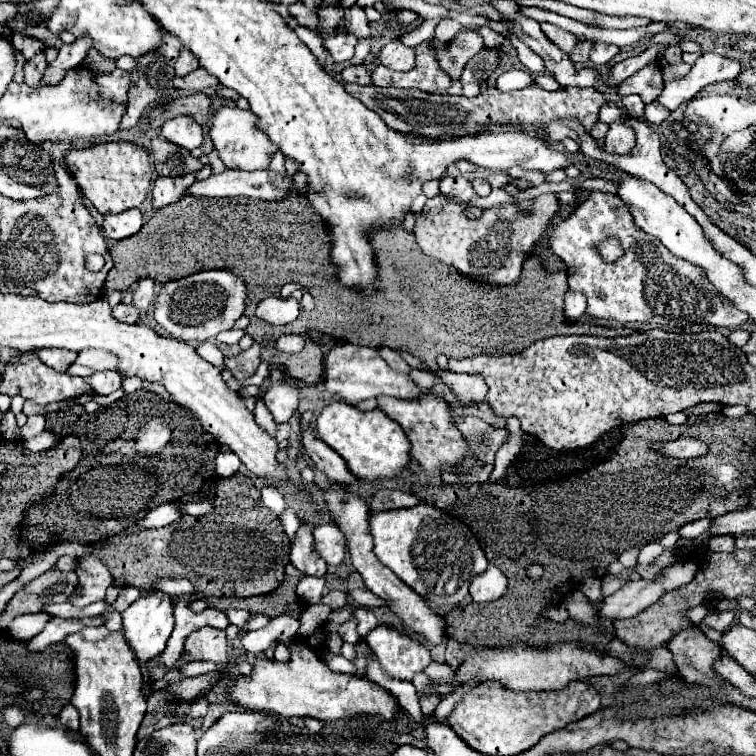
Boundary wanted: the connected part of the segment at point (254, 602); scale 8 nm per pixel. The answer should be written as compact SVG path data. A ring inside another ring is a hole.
M286 576L284 582L274 592L262 594L262 596L256 596L256 598L236 600L236 606L244 608L248 612L264 614L264 616L290 614L294 618L300 618L302 612L306 610L306 604L304 604L304 600L300 600L296 596L296 584L298 584L298 578Z

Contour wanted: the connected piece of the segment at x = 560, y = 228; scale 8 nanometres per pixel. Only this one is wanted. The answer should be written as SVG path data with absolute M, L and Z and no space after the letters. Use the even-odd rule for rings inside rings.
M592 192L586 202L582 202L566 220L558 222L556 226L548 228L550 234L550 248L556 256L560 256L568 268L568 282L570 292L580 292L588 300L586 318L594 322L610 322L610 324L626 324L626 322L642 322L652 326L690 326L690 324L712 324L712 326L724 326L734 328L748 320L746 312L736 310L728 300L720 296L720 292L710 284L706 278L706 272L702 268L684 262L682 258L674 256L664 244L660 244L658 238L646 234L634 224L634 218L628 210L628 206L620 200L616 194L602 194ZM616 238L620 246L624 248L624 256L620 256L616 262L606 262L600 252L598 244L604 240Z

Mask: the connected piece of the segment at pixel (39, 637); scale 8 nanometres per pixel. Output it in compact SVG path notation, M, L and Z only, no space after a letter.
M94 616L94 618L84 618L84 620L66 620L66 618L54 618L54 620L50 620L48 624L46 624L46 628L40 632L40 634L36 634L34 638L30 638L28 642L26 642L26 648L30 650L30 652L42 652L42 650L46 650L48 646L52 646L52 644L58 644L58 642L62 642L70 632L78 632L78 628L82 628L82 626L86 626L86 624L102 624L104 620L100 618L100 616Z

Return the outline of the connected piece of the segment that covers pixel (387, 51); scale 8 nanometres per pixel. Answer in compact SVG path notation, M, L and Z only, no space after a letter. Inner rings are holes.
M392 38L386 46L382 46L376 62L390 70L406 72L406 70L414 68L414 50L404 46L398 38Z

